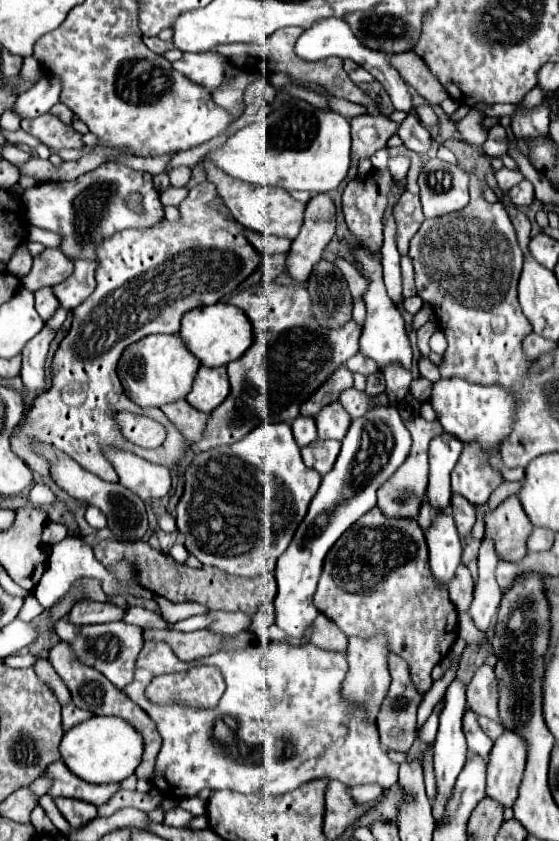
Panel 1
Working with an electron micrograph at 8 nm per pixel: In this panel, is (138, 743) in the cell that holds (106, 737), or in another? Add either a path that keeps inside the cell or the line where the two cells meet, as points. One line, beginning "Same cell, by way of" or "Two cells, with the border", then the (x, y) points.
Same cell, by way of (122, 742)

